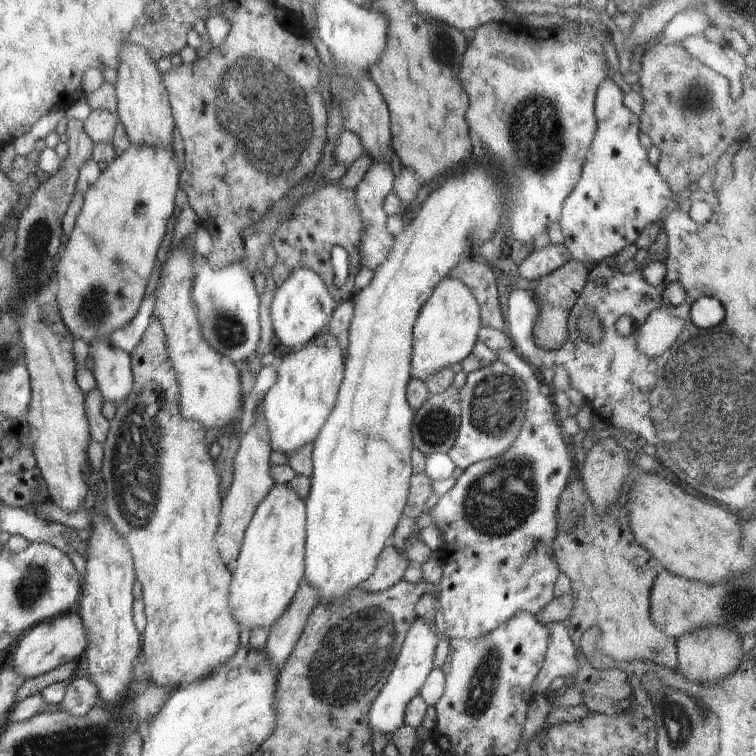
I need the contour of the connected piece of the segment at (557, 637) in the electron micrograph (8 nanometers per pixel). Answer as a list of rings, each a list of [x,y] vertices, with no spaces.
[[[550,622],[547,625],[550,630],[548,648],[542,662],[540,672],[534,678],[532,690],[538,695],[548,692],[548,686],[554,678],[574,677],[578,672],[577,644],[575,644],[568,632],[566,623]]]

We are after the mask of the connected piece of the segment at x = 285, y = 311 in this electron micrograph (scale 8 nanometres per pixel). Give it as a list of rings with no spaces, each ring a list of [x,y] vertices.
[[[310,268],[294,270],[274,292],[270,312],[275,341],[292,348],[306,346],[320,332],[324,332],[331,321],[337,303],[330,296],[326,283]]]

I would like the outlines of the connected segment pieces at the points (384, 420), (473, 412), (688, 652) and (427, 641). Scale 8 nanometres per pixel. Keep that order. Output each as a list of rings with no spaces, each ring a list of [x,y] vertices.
[[[472,166],[472,170],[468,170],[466,174],[460,176],[460,172],[456,172],[456,176],[450,175],[444,178],[443,183],[439,186],[433,185],[434,190],[429,194],[428,198],[421,204],[416,205],[409,216],[409,221],[404,227],[401,234],[395,238],[386,256],[386,260],[382,262],[376,270],[370,284],[363,289],[357,291],[353,297],[354,320],[350,324],[350,348],[344,359],[344,380],[336,398],[336,406],[332,410],[332,414],[326,420],[326,426],[322,426],[316,442],[314,442],[313,470],[310,479],[311,487],[308,498],[305,498],[306,508],[306,542],[305,542],[305,578],[304,580],[318,590],[319,602],[325,606],[330,602],[341,600],[346,597],[350,591],[360,587],[362,582],[370,578],[370,574],[374,572],[376,562],[384,547],[386,547],[395,531],[396,525],[402,516],[404,507],[407,503],[409,494],[410,479],[413,475],[412,462],[410,462],[410,452],[412,452],[412,460],[416,460],[417,456],[413,448],[412,440],[412,419],[415,411],[408,406],[406,402],[406,386],[410,382],[410,352],[412,352],[412,326],[414,326],[414,318],[418,316],[418,310],[422,308],[422,304],[430,298],[434,286],[449,276],[450,270],[458,264],[466,254],[470,252],[468,248],[488,242],[494,238],[496,229],[502,226],[502,200],[505,200],[509,190],[504,190],[504,184],[500,182],[500,178],[492,172],[488,172],[488,168],[480,168],[480,166]]]
[[[504,362],[492,364],[467,374],[464,386],[459,390],[461,423],[456,442],[448,454],[458,468],[466,470],[480,460],[498,458],[516,440],[522,428],[527,407],[527,388],[523,380]]]
[[[706,626],[698,628],[696,632],[688,632],[685,636],[680,636],[676,642],[678,654],[676,672],[694,684],[704,686],[718,684],[724,676],[734,674],[734,670],[746,657],[741,649],[742,641],[742,636],[736,630],[724,626]]]
[[[417,617],[414,624],[410,626],[394,668],[378,696],[374,697],[374,702],[368,711],[368,724],[370,724],[373,734],[392,736],[398,728],[404,726],[406,706],[412,698],[420,694],[426,677],[434,668],[435,649],[440,638],[442,637],[436,630],[436,626],[428,623],[424,618]]]

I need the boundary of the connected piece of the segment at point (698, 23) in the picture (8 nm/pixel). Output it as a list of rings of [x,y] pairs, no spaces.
[[[689,7],[683,12],[678,12],[664,28],[664,41],[669,44],[680,45],[689,36],[696,35],[701,28],[712,25],[707,15],[702,15],[701,10]]]

